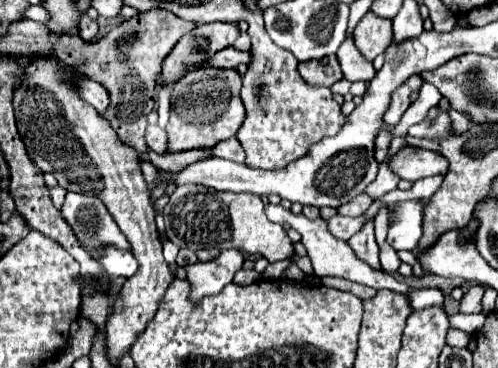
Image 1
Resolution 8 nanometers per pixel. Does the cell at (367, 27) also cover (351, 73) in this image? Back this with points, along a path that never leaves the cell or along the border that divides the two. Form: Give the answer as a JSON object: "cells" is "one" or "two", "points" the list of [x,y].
{"cells":"two","points":[[353,36],[356,47],[358,48],[358,51],[360,51],[361,56],[364,56],[368,61],[372,62]]}

